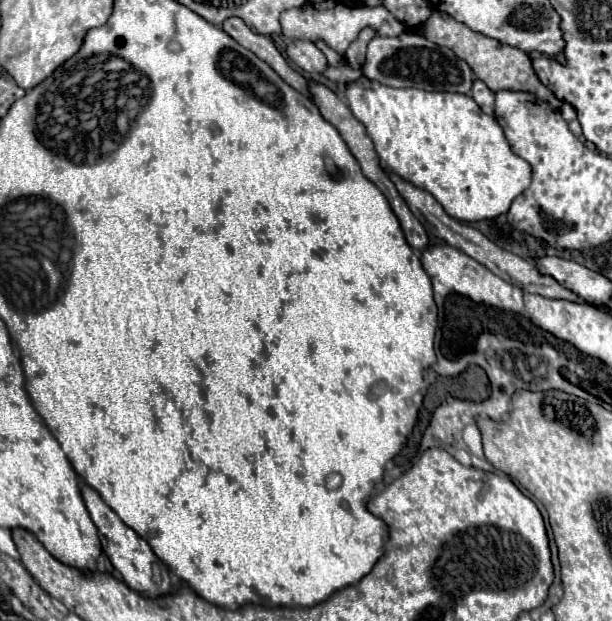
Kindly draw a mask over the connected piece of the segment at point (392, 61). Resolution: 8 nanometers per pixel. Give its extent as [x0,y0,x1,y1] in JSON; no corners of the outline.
[363,33,473,95]

